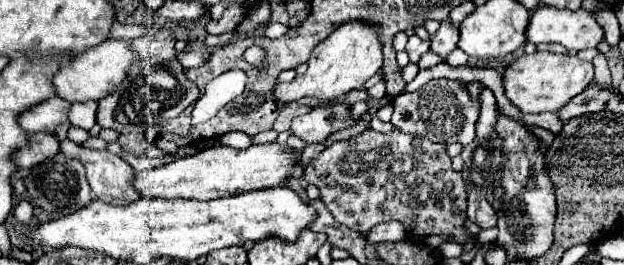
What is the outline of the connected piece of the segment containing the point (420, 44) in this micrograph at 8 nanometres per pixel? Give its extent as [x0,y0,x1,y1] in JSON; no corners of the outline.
[406,34,430,62]

